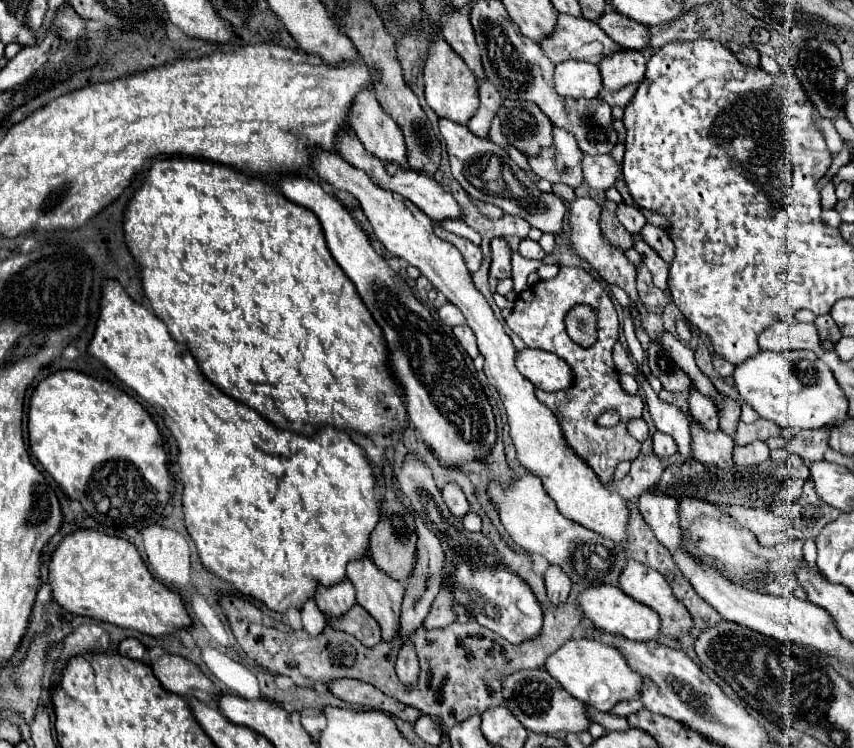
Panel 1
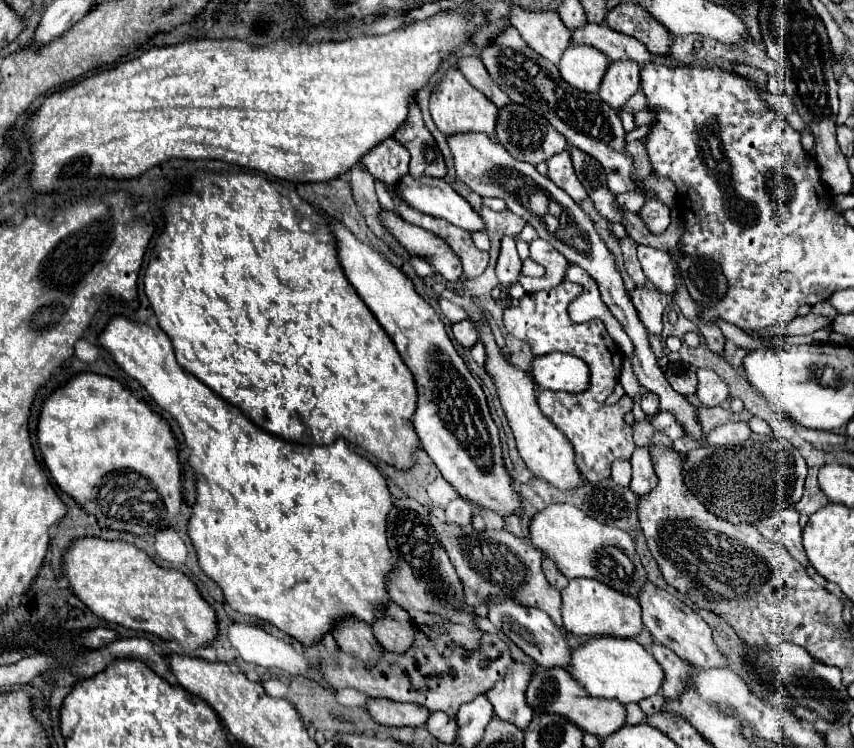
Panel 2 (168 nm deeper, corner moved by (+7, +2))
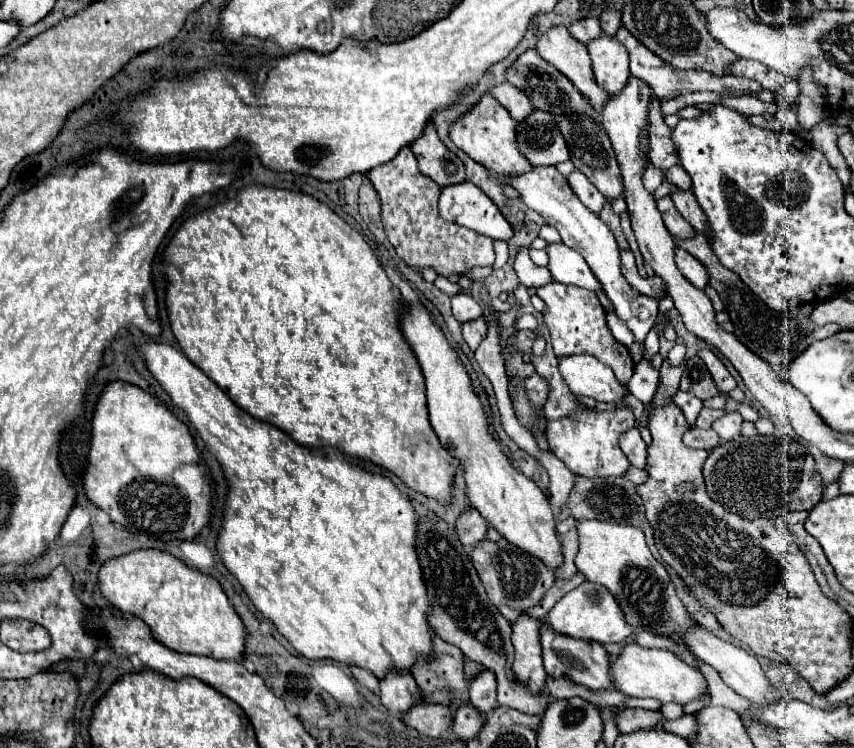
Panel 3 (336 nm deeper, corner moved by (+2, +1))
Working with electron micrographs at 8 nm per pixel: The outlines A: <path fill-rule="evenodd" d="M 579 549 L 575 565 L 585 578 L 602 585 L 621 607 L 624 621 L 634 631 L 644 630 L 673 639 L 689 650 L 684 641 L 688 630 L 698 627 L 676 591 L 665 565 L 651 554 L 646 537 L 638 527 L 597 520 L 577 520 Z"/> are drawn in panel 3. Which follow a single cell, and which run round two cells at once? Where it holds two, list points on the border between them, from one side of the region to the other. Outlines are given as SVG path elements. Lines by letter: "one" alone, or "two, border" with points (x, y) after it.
A: one

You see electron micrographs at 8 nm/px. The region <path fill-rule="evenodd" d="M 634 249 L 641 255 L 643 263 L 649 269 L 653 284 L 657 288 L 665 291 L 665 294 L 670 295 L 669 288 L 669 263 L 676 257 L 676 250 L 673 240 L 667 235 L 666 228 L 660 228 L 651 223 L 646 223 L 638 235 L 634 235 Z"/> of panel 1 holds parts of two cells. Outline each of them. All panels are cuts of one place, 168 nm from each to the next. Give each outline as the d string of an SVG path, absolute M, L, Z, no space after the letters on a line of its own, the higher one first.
M646 223L642 230L640 230L639 235L667 263L672 262L674 257L677 256L673 240L667 235L666 228L660 228L660 226Z
M639 234L634 235L634 249L641 255L643 263L646 265L646 268L649 269L653 284L655 284L657 288L665 291L665 294L670 295L669 263L663 260L657 251L651 248L647 242L644 242Z

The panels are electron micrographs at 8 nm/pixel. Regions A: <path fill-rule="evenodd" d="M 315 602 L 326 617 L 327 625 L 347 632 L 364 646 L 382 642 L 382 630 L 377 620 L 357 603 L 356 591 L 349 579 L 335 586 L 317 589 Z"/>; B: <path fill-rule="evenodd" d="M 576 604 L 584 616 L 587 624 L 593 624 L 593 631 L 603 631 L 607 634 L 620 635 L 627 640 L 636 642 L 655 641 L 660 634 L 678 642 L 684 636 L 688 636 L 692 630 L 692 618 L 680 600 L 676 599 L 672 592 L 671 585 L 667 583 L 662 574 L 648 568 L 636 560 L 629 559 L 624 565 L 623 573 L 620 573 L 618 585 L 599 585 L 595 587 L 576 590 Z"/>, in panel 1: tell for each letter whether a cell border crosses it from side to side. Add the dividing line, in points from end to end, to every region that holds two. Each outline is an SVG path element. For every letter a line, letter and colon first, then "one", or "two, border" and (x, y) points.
A: two, border (358, 603), (340, 618), (334, 620), (326, 619)
B: two, border (617, 586), (628, 595), (648, 606), (658, 616), (660, 633)

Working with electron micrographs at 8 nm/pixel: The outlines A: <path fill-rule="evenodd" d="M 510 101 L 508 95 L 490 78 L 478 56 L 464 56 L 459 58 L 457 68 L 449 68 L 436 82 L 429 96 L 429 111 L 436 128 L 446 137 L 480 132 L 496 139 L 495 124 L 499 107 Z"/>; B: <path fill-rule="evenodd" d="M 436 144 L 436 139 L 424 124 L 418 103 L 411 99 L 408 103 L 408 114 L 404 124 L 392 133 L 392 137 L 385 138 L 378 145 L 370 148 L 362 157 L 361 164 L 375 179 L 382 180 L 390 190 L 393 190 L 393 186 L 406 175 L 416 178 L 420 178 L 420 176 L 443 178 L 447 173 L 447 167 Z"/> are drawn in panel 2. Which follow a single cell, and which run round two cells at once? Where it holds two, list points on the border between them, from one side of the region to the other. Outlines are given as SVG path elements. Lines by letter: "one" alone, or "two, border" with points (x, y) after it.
A: two, border (457, 67), (476, 88), (498, 107)
B: two, border (392, 137), (409, 153), (409, 174)

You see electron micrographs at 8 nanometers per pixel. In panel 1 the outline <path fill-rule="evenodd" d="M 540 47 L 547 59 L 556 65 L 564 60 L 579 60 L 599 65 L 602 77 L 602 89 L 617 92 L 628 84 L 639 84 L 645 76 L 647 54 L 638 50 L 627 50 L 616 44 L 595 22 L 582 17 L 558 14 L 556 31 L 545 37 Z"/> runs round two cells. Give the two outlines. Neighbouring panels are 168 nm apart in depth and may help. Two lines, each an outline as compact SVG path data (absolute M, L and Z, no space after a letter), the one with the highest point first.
M558 14L556 31L552 33L552 36L545 37L540 42L540 47L546 54L547 59L556 65L564 60L579 60L598 64L608 56L624 50L611 37L607 36L595 22L567 14Z
M638 50L619 51L603 59L599 65L602 89L617 92L628 84L639 84L645 76L647 54Z

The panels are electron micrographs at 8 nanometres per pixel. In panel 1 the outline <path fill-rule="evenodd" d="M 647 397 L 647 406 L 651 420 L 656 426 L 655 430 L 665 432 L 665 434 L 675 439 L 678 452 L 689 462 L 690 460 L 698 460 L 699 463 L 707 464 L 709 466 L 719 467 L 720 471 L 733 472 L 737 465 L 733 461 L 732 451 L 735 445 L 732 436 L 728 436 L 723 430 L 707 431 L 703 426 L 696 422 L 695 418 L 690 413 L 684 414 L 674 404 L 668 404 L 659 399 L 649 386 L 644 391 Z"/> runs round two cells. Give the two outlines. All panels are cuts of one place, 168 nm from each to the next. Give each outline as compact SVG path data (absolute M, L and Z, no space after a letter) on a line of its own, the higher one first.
M649 386L644 391L647 397L647 406L651 420L656 426L655 430L665 432L665 434L675 439L678 452L689 462L694 460L693 437L690 434L690 421L686 414L676 408L674 404L668 404L659 399Z
M686 413L686 417L690 421L690 434L693 437L694 460L719 467L720 471L735 471L737 465L732 457L735 441L732 436L728 436L720 429L714 431L703 429L690 413Z

